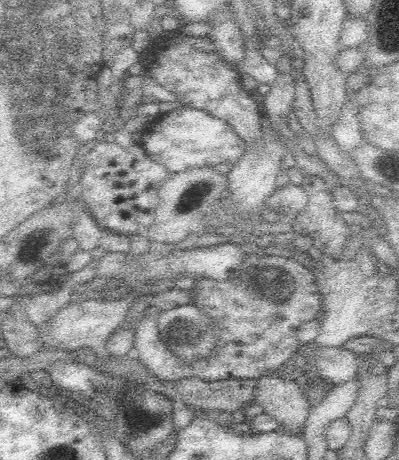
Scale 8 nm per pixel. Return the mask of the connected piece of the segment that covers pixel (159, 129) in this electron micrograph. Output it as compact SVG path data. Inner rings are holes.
M175 105L172 112L148 120L142 128L141 145L148 155L163 165L169 173L204 166L223 168L224 164L234 165L249 147L224 120L184 105L180 105L180 108Z

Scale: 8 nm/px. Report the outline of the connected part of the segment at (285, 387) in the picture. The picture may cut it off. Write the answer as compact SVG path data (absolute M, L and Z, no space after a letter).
M278 370L255 380L253 402L260 404L264 413L278 421L281 428L296 429L296 432L302 432L312 408L300 380L287 377Z

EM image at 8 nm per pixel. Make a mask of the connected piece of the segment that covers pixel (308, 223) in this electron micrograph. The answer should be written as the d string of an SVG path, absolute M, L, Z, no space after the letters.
M305 175L301 182L302 188L306 190L308 201L292 222L292 231L298 234L312 235L314 247L318 248L324 256L340 256L342 254L345 240L351 233L350 225L344 221L334 207L331 194L331 186L324 177L316 175Z

